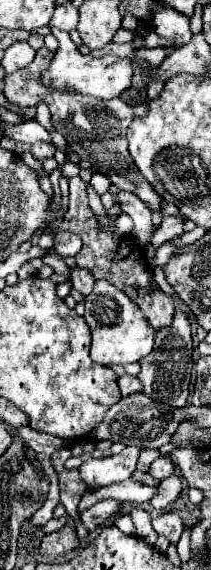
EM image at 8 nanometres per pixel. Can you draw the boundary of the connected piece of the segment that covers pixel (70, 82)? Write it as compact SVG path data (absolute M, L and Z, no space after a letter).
M51 28L51 34L59 40L59 52L54 54L49 70L43 74L43 84L47 88L57 88L57 90L75 90L79 94L89 94L95 98L117 98L125 94L133 82L133 64L127 58L119 58L116 55L106 55L103 58L93 58L87 54L84 55L71 42L67 32L61 32L59 28Z

